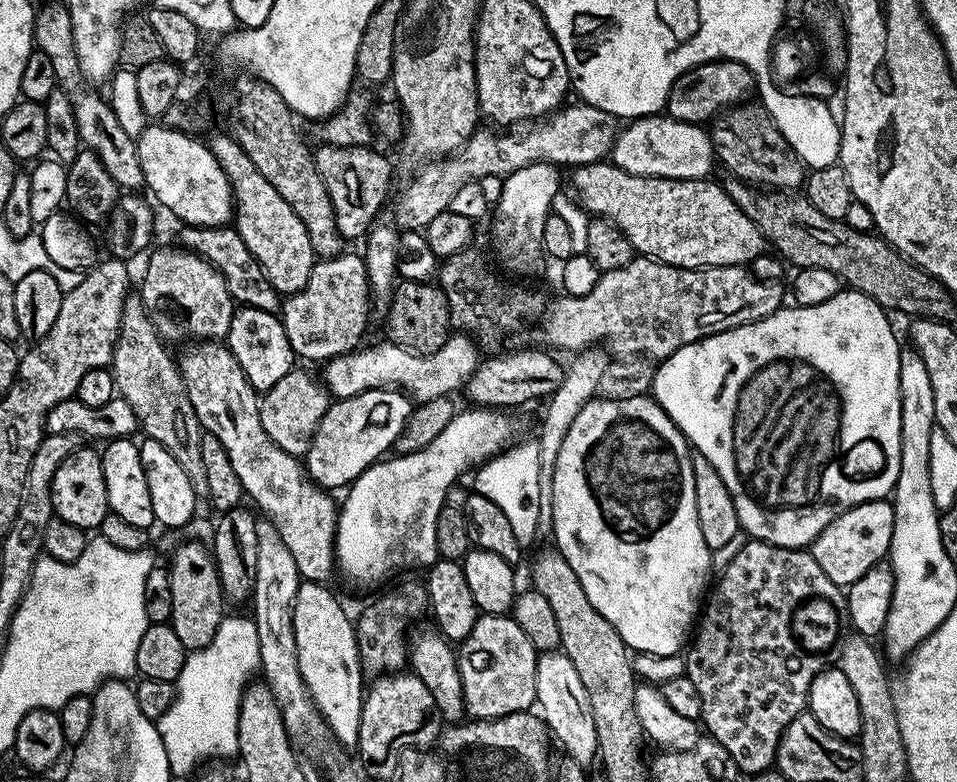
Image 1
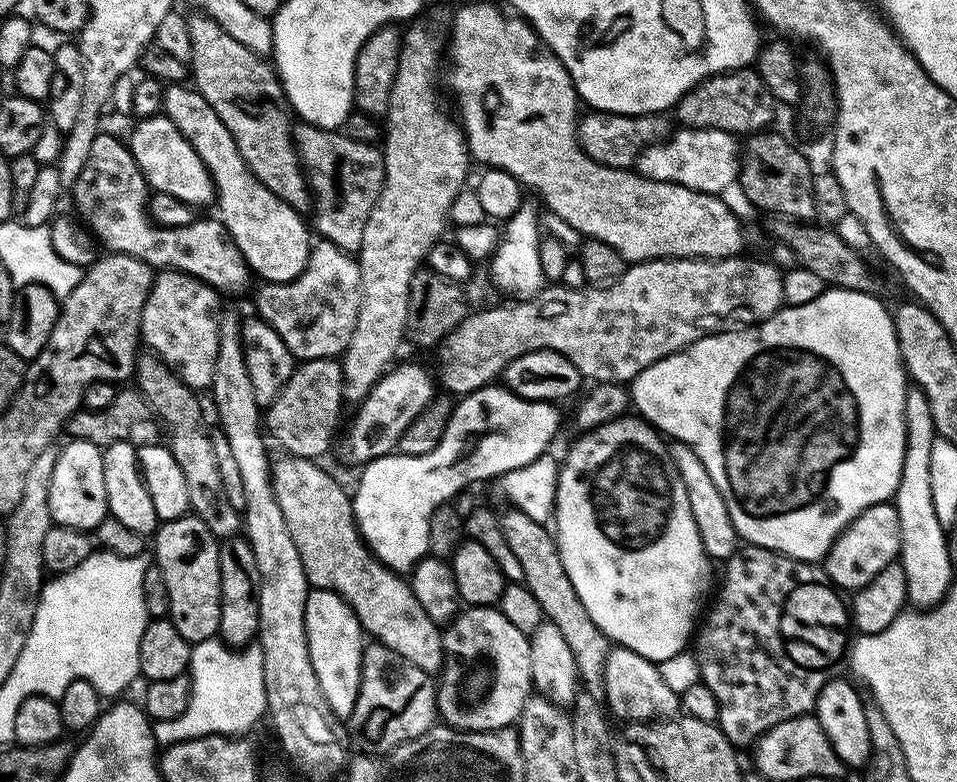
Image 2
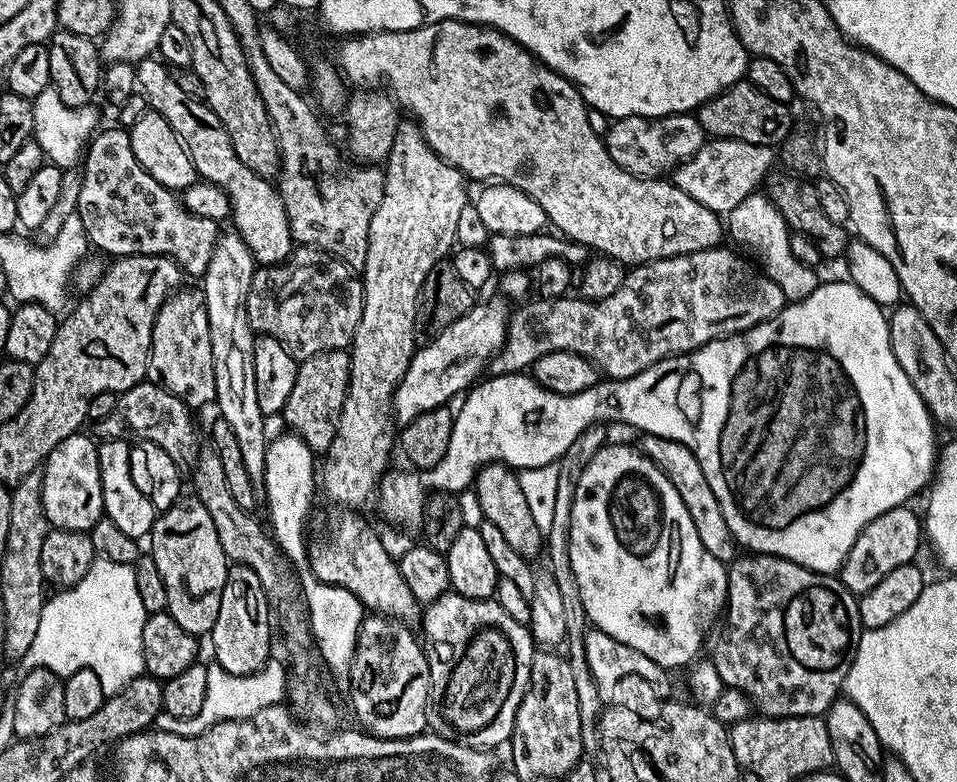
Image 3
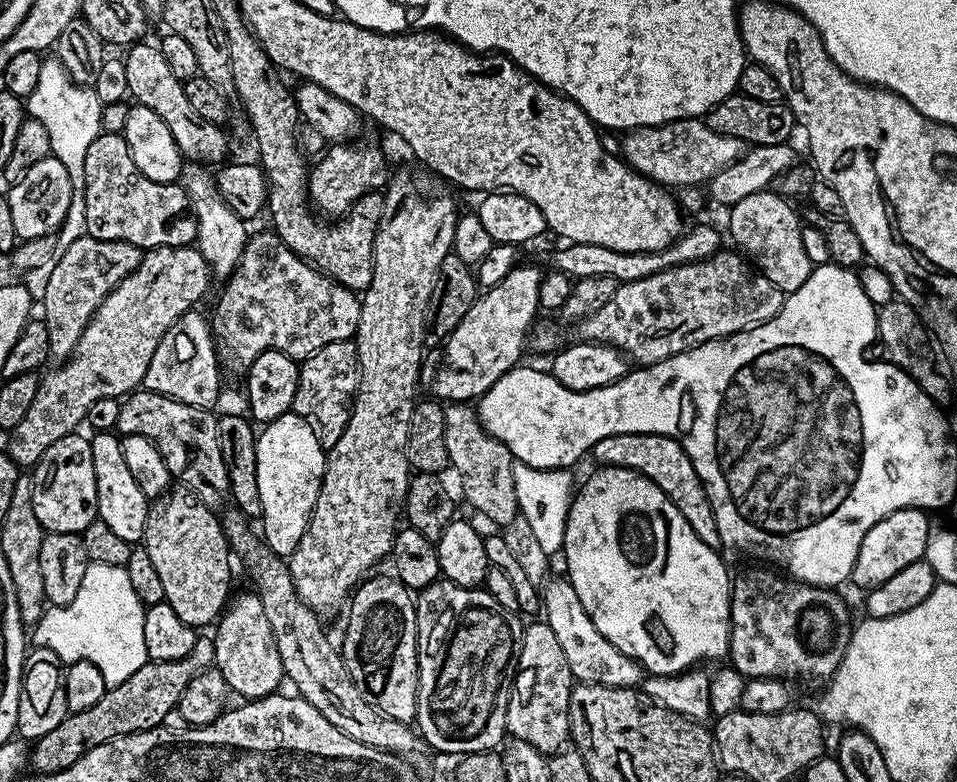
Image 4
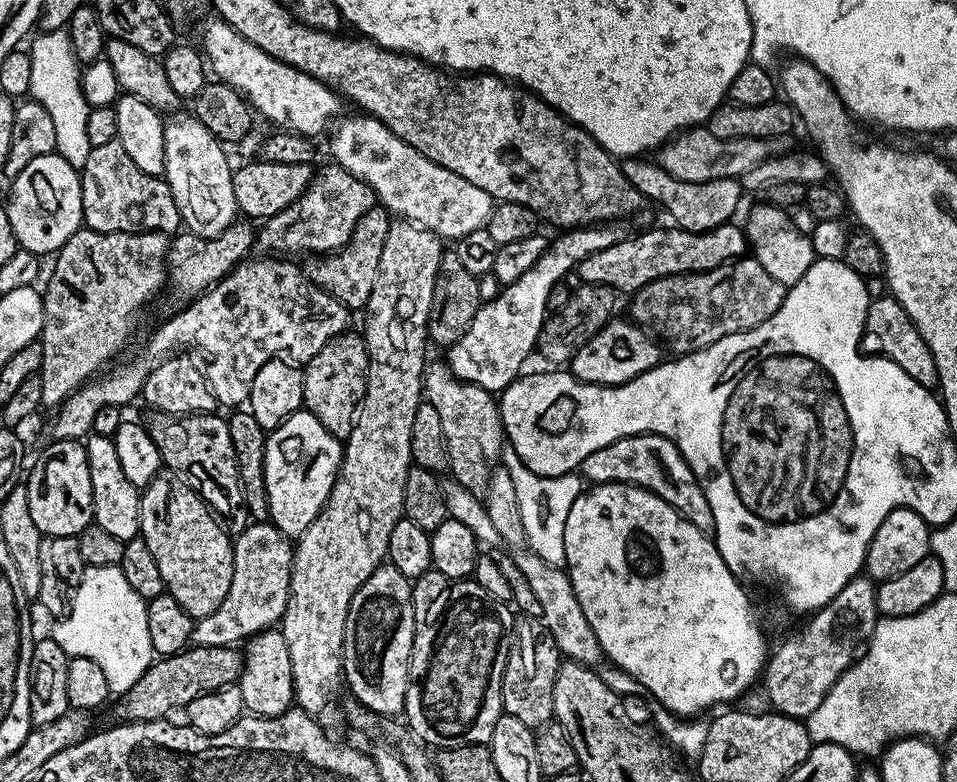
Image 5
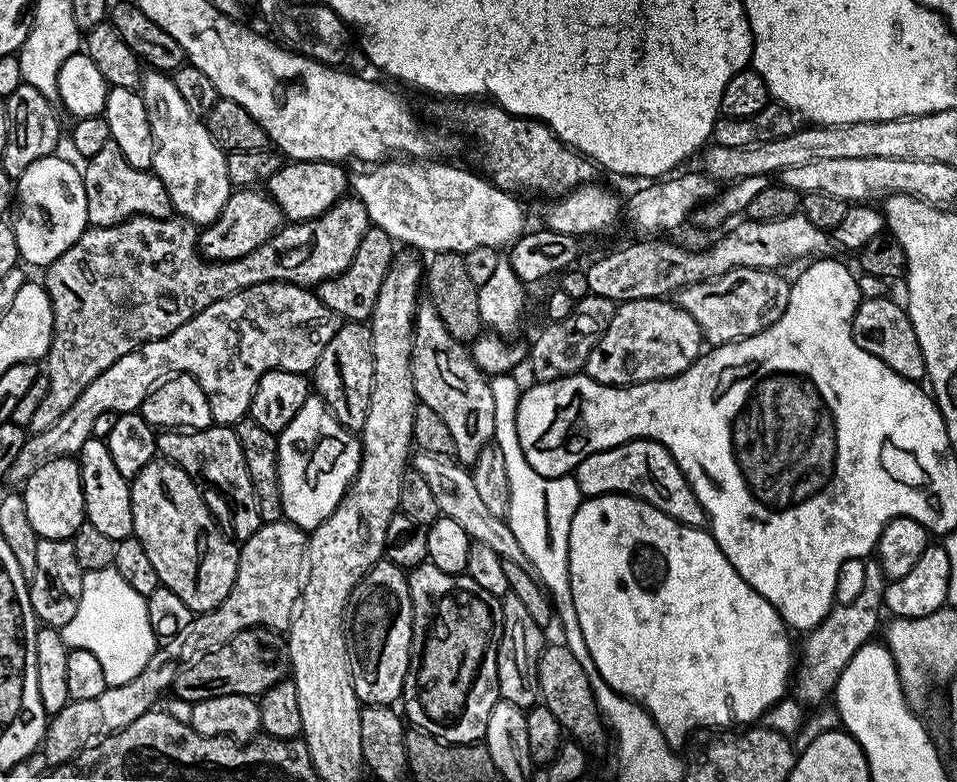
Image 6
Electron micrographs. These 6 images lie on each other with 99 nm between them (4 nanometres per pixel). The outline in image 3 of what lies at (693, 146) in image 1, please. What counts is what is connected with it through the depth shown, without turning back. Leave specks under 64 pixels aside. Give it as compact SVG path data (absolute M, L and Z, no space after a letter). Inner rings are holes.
M712 138L702 145L698 154L691 156L685 164L679 164L671 173L670 180L690 194L694 202L702 202L702 206L711 212L727 214L734 210L738 202L755 193L765 183L773 171L772 164L774 168L773 149L741 140Z

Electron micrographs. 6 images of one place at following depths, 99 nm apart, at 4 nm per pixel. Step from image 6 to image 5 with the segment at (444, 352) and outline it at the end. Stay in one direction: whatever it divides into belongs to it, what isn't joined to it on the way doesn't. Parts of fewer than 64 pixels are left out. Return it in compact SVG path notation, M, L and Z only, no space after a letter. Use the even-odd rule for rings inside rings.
M444 362L429 363L425 367L422 396L430 406L434 406L434 410L438 410L438 418L442 421L451 479L473 492L476 497L483 497L488 491L492 471L501 463L506 447L497 397L482 386L460 380Z

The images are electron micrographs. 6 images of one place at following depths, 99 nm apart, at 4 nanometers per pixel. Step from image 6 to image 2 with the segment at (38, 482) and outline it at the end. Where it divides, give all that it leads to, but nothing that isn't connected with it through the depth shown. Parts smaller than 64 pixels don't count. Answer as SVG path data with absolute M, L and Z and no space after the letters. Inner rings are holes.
M85 440L67 441L68 445L51 461L52 475L48 478L48 501L50 514L56 524L95 530L109 515L106 498L106 478L102 478L101 445Z

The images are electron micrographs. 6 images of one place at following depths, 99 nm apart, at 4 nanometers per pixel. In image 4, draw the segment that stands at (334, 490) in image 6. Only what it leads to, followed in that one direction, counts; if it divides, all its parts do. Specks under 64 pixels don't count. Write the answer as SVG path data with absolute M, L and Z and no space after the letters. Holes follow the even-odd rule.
M288 413L286 415L280 415L278 418L274 419L268 425L265 425L257 435L256 440L256 453L258 459L258 494L261 495L262 510L263 514L260 518L260 523L262 523L262 528L264 530L264 536L262 532L262 538L266 540L267 548L273 555L279 556L281 558L287 558L292 556L294 550L298 546L298 542L302 540L302 534L308 529L308 520L312 516L313 508L317 504L317 496L320 493L321 480L324 477L325 472L325 462L327 460L326 450L318 442L317 435L314 434L307 422L297 415L296 413Z

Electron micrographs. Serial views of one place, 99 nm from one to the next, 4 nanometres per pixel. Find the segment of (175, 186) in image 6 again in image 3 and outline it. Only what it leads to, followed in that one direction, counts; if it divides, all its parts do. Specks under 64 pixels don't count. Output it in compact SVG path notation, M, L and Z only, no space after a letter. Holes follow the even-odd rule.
M234 230L221 231L216 239L214 254L210 254L210 266L202 277L202 291L206 302L206 314L210 326L212 365L216 379L215 407L220 407L219 419L225 420L238 438L242 450L242 466L254 482L263 481L267 448L270 436L264 433L266 417L258 410L258 386L254 386L254 342L246 314L246 298L250 294L250 282L258 265L250 254L246 242Z

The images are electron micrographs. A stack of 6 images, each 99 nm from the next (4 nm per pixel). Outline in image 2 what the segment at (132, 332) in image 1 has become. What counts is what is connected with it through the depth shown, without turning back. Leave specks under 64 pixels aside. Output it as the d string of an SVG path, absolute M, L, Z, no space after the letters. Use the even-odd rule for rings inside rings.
M141 355L136 361L135 387L146 398L166 433L166 447L174 454L174 462L178 462L186 478L191 511L200 516L202 522L206 522L206 526L210 526L210 530L221 541L229 540L241 531L242 513L230 506L230 498L226 498L226 490L222 490L222 476L218 470L217 459L214 458L210 428L204 425L204 412L200 409L199 398L196 397L199 395L193 389L187 388L159 356L147 355Z

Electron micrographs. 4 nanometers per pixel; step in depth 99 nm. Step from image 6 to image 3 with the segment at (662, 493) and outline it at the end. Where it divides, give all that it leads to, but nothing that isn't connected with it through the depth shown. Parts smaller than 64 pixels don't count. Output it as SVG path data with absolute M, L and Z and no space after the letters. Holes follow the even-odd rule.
M660 436L643 437L642 451L650 457L662 471L674 482L678 494L682 494L682 502L686 502L686 510L690 518L694 518L694 526L698 530L698 538L702 538L702 546L714 554L714 558L731 562L738 555L737 545L732 539L730 526L726 526L724 508L714 498L714 490L710 490L710 482L706 482L706 474L702 474L702 466L698 466L698 458L685 444L673 440L663 440Z

